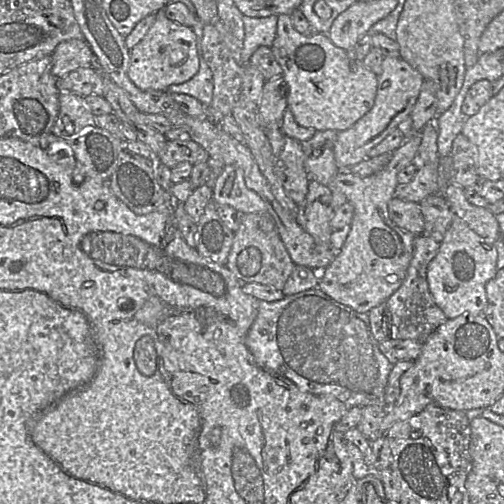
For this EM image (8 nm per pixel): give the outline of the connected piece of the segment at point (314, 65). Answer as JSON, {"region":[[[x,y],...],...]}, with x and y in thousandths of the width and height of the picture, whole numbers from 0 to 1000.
{"region":[[[552,30],[550,65],[538,99],[560,135],[560,153],[571,171],[571,216],[587,242],[627,260],[683,260],[700,250],[740,210],[750,171],[750,151],[712,119],[696,119],[688,101],[665,91],[647,67],[601,69],[581,54],[573,30]]]}

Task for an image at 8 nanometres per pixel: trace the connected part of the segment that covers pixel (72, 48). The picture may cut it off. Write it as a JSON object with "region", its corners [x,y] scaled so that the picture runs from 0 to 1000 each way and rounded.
{"region":[[[141,77],[121,83],[99,107],[101,147],[119,155],[155,135],[185,133],[188,111],[167,79]]]}

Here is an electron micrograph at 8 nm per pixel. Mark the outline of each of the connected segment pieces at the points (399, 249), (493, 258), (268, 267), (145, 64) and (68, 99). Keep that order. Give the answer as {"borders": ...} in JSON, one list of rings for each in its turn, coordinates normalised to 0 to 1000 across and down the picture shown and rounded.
{"borders":[[[[823,262],[806,274],[786,296],[770,325],[746,343],[712,351],[690,337],[675,337],[657,357],[651,371],[677,379],[702,413],[694,458],[681,488],[667,500],[661,518],[633,542],[629,569],[669,599],[687,605],[706,619],[730,621],[738,611],[764,597],[798,565],[819,508],[823,466],[784,446],[772,431],[770,401],[784,389],[788,345],[808,327],[825,323],[829,296],[835,286],[835,264]]],[[[901,427],[865,508],[847,534],[853,581],[887,633],[917,623],[958,623],[966,605],[964,563],[986,540],[986,496]]],[[[486,423],[478,444],[464,460],[462,484],[446,530],[472,558],[536,565],[560,575],[585,528],[550,458],[528,460],[516,454],[514,435],[520,423]]],[[[319,22],[308,30],[310,38],[284,77],[258,99],[254,153],[280,181],[333,181],[339,169],[361,167],[385,153],[397,129],[391,73],[383,58],[335,40]]],[[[119,183],[117,224],[101,266],[135,272],[188,250],[188,232],[165,202],[167,192],[139,183]]]]}

